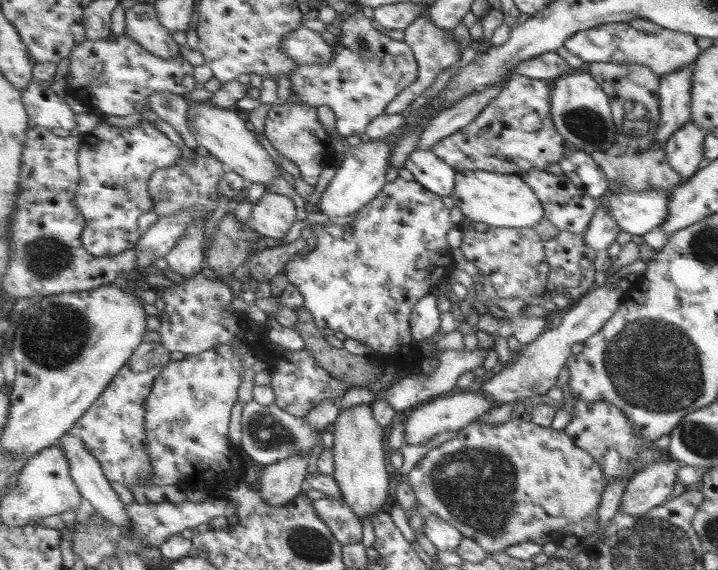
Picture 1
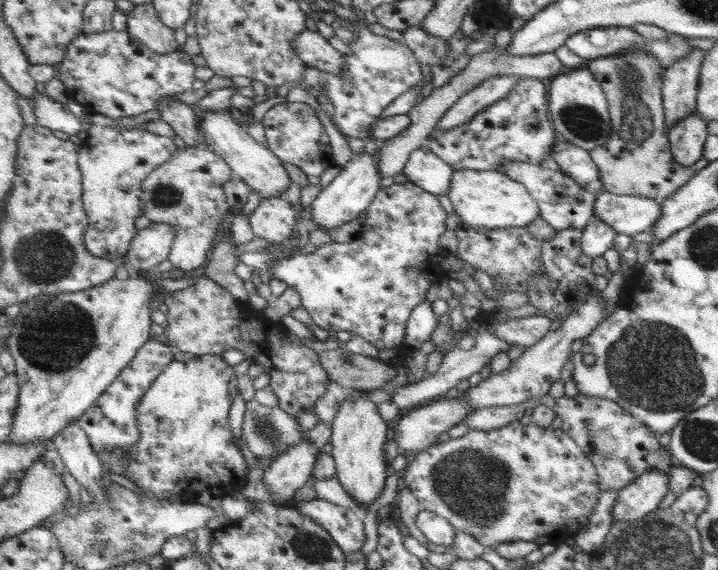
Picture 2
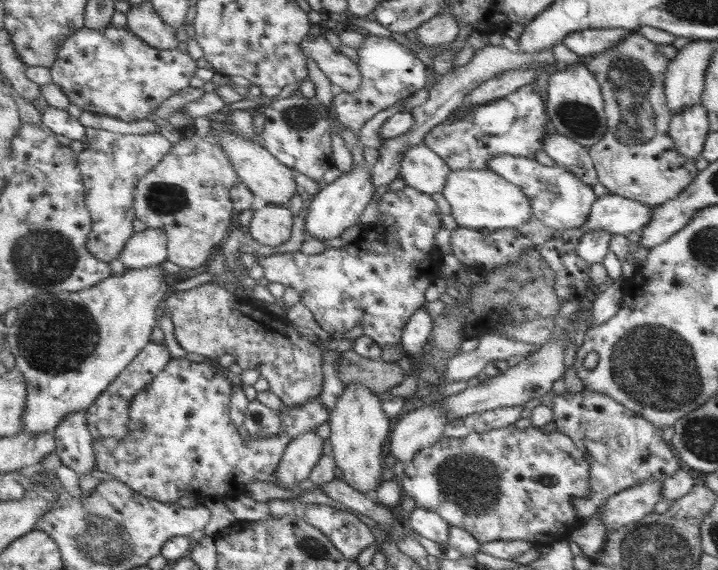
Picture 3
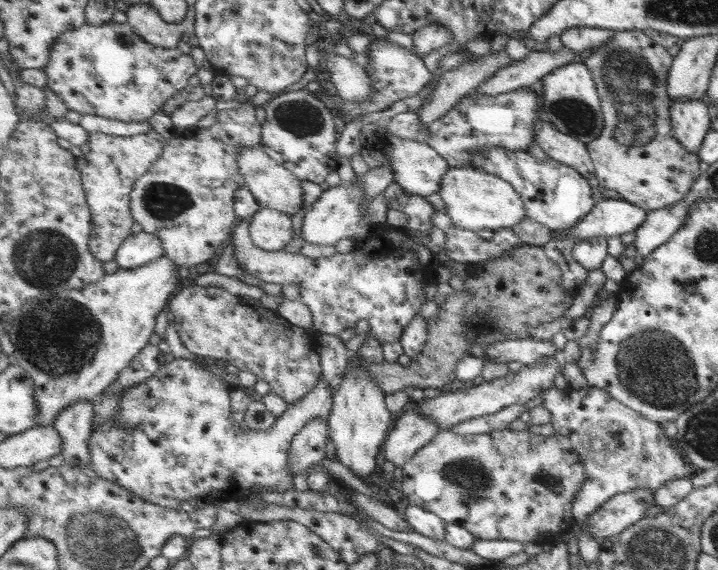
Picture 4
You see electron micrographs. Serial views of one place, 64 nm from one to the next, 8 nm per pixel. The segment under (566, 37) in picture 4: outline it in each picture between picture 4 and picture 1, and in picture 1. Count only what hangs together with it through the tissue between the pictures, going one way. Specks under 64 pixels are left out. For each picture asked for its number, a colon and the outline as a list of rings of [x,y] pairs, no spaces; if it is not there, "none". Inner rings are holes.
1: [[[603,22],[589,30],[575,32],[571,38],[565,40],[563,48],[583,60],[589,62],[611,62],[621,66],[647,66],[657,78],[663,78],[665,74],[673,74],[677,70],[685,70],[695,64],[697,56],[701,54],[697,46],[695,34],[685,34],[669,28],[661,28],[659,32],[645,32],[631,28],[625,22]]]
2: [[[607,26],[607,28],[595,28],[595,30],[583,30],[577,32],[573,36],[569,36],[565,40],[565,46],[579,58],[583,60],[597,60],[597,58],[623,58],[623,56],[633,56],[633,54],[643,54],[643,56],[651,56],[657,60],[661,70],[667,70],[669,66],[673,66],[675,62],[687,58],[693,54],[693,46],[689,46],[685,42],[687,38],[683,34],[671,34],[667,32],[665,38],[661,40],[653,40],[653,38],[645,38],[641,34],[637,34],[633,28],[625,28],[625,26]]]
3: [[[607,28],[607,30],[577,30],[563,38],[565,48],[575,52],[579,58],[591,58],[595,54],[603,54],[611,48],[617,48],[631,32],[623,28]]]

